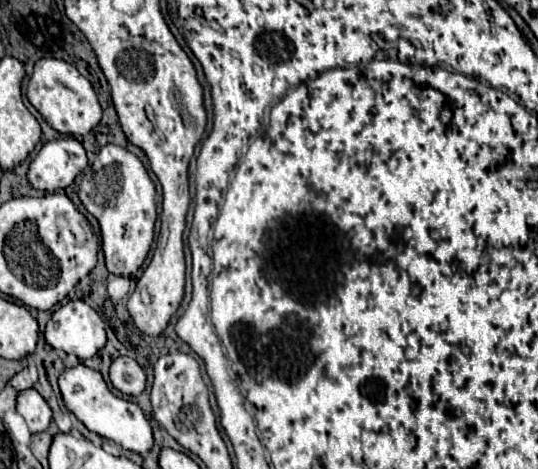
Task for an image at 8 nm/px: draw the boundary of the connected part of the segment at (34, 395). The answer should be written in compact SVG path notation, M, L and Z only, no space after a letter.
M21 389L17 393L17 413L27 421L31 433L45 431L51 423L51 409L35 389Z

